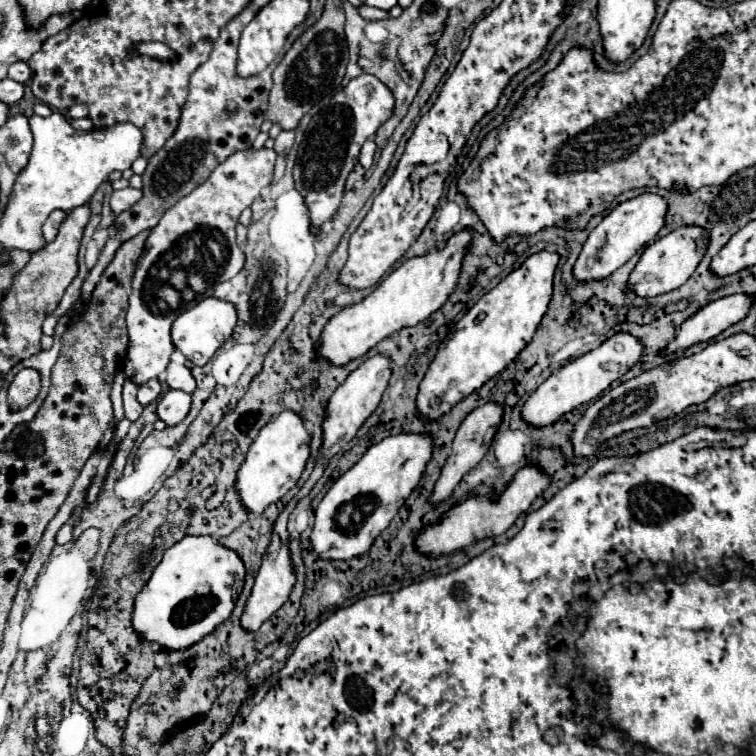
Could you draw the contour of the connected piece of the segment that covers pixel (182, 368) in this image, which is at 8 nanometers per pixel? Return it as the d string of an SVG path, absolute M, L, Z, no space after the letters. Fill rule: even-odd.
M175 352L171 356L171 362L165 370L165 382L169 388L175 388L175 390L183 390L187 394L191 394L195 390L195 378L191 376L191 370L185 366L185 358Z

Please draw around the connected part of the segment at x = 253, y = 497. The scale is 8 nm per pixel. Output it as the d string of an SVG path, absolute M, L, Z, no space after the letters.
M291 410L277 414L275 420L271 420L267 426L259 430L259 436L251 444L245 462L237 472L235 492L245 512L261 514L269 504L283 498L297 484L307 458L309 458L309 432L305 430L303 420Z

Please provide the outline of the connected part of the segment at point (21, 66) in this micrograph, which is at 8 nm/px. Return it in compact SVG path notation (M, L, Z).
M15 62L9 66L7 76L15 82L27 82L31 78L31 68L25 62Z

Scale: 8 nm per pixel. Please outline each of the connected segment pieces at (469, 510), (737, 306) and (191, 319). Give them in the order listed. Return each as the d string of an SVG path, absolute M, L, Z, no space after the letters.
M525 466L521 468L513 482L507 486L507 490L503 492L503 496L495 502L491 502L485 496L469 496L463 504L453 506L445 518L429 528L423 528L417 536L417 548L427 554L427 556L441 556L441 554L451 554L457 552L469 544L473 544L473 540L481 540L485 536L497 536L503 534L519 514L527 512L527 508L531 506L531 502L549 486L549 478L537 468L537 466Z
M733 294L719 298L699 312L695 312L691 318L687 318L675 338L659 352L659 356L669 356L679 350L687 350L695 344L707 342L727 330L731 324L743 320L753 304L753 296L747 294Z
M207 298L203 302L199 302L197 306L193 306L191 310L183 312L171 326L171 340L173 346L187 358L191 360L195 366L205 366L213 354L219 350L219 346L231 336L233 328L237 322L237 312L235 306L225 302L225 300L217 300L217 298Z

